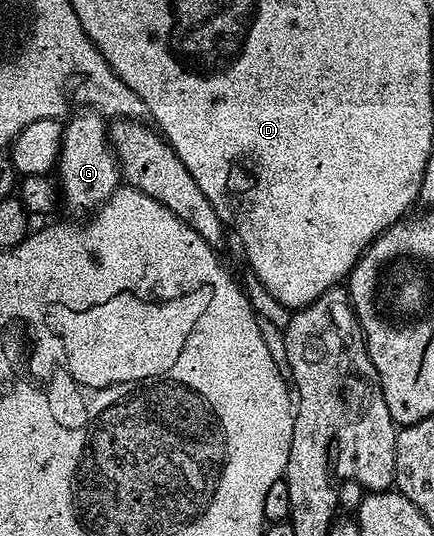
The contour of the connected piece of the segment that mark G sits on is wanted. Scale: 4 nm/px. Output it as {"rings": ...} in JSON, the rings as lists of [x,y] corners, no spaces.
{"rings":[[[78,111],[65,122],[56,180],[60,186],[61,200],[70,209],[97,210],[105,206],[106,200],[120,188],[118,159],[114,156],[114,148],[110,146],[108,121],[103,114],[97,111]]]}

